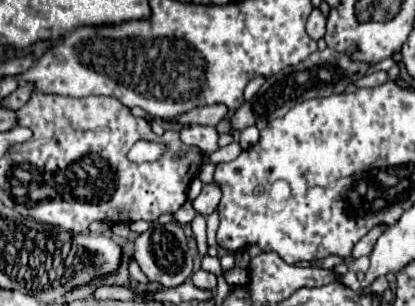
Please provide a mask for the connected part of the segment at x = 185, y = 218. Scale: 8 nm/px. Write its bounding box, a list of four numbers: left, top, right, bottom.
[174,202,196,224]

